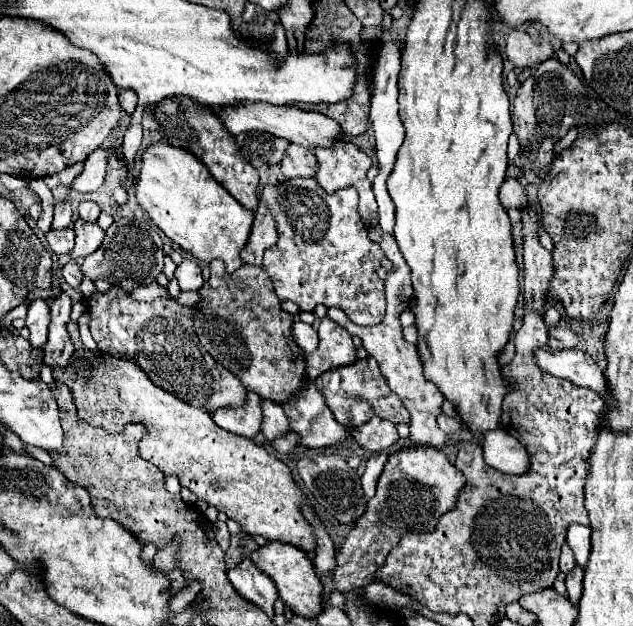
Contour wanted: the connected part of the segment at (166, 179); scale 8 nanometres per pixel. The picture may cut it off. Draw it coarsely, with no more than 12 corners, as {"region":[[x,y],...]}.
{"region":[[189,150],[141,154],[137,202],[201,262],[243,264],[253,214]]}

